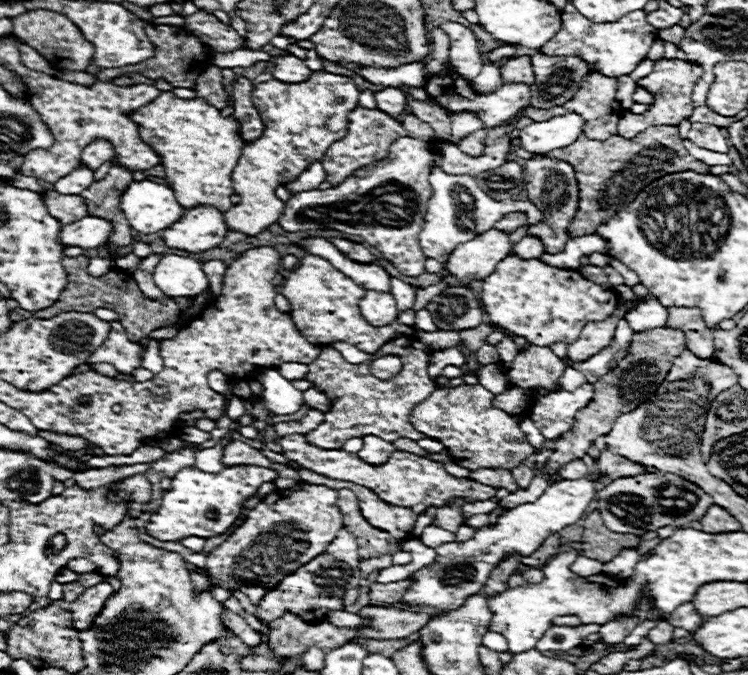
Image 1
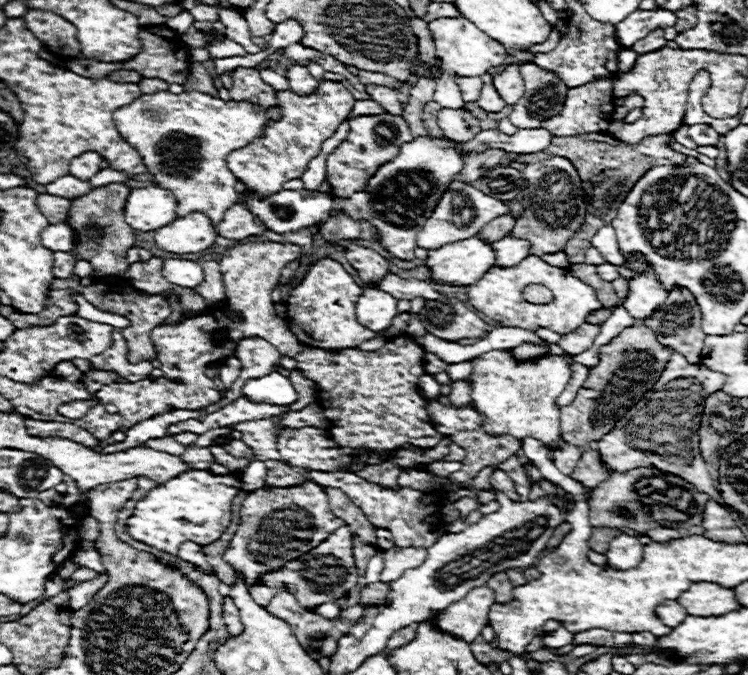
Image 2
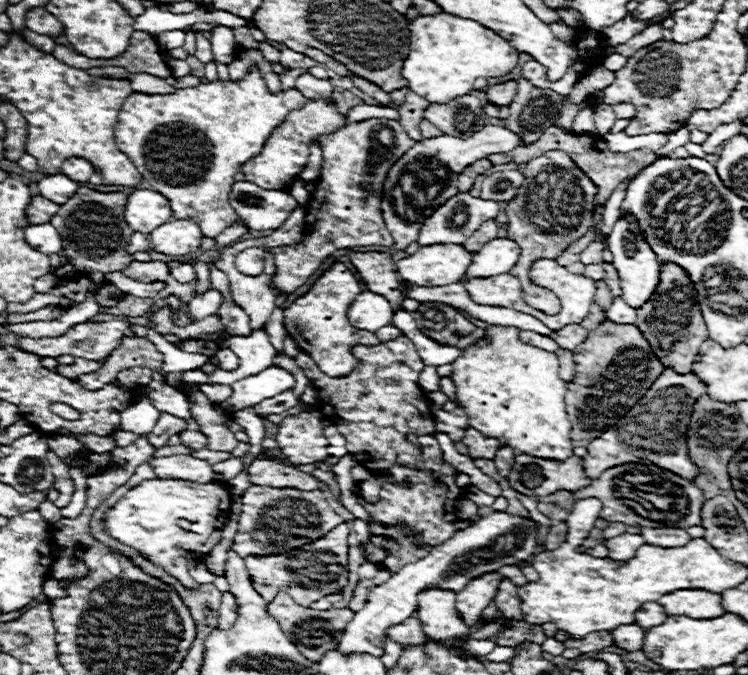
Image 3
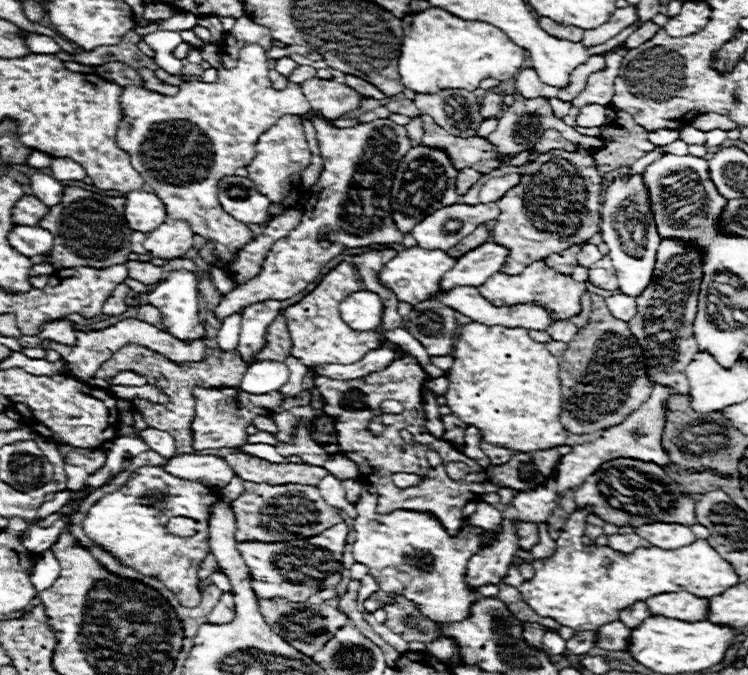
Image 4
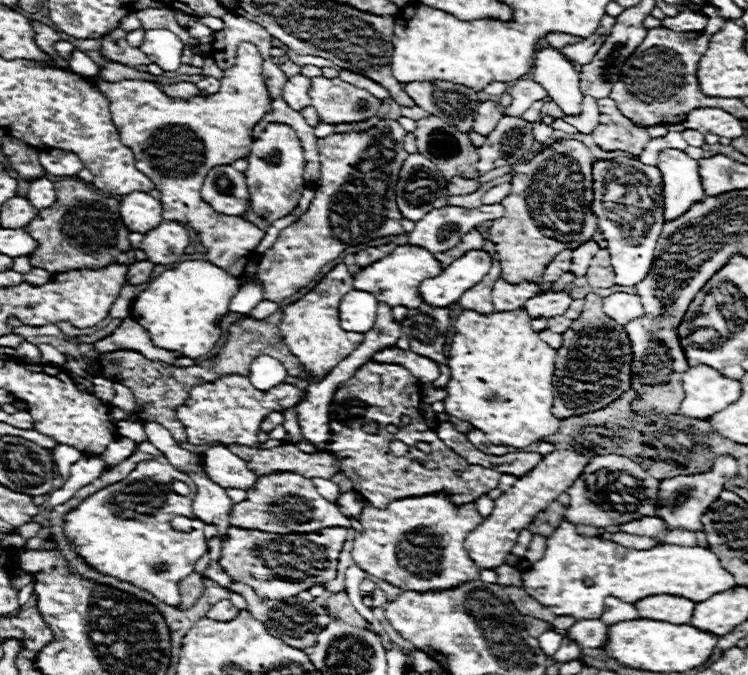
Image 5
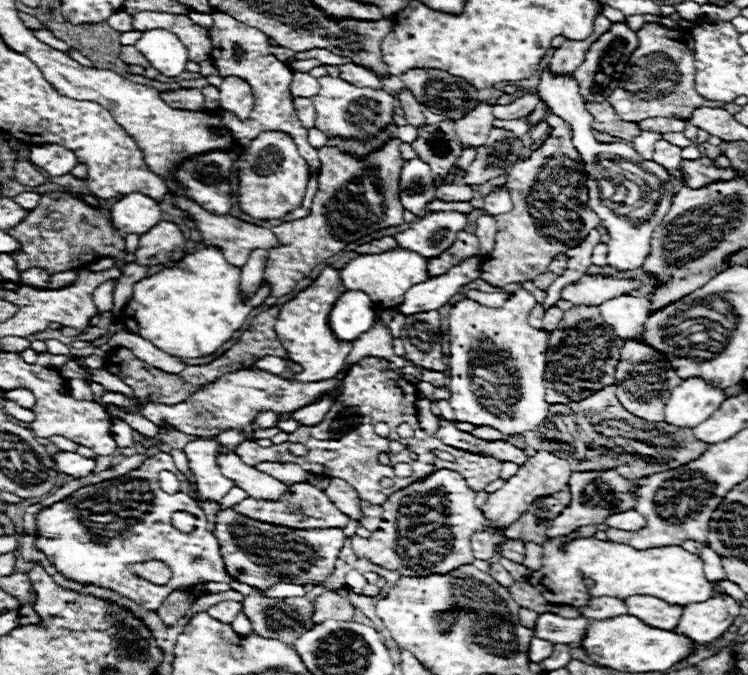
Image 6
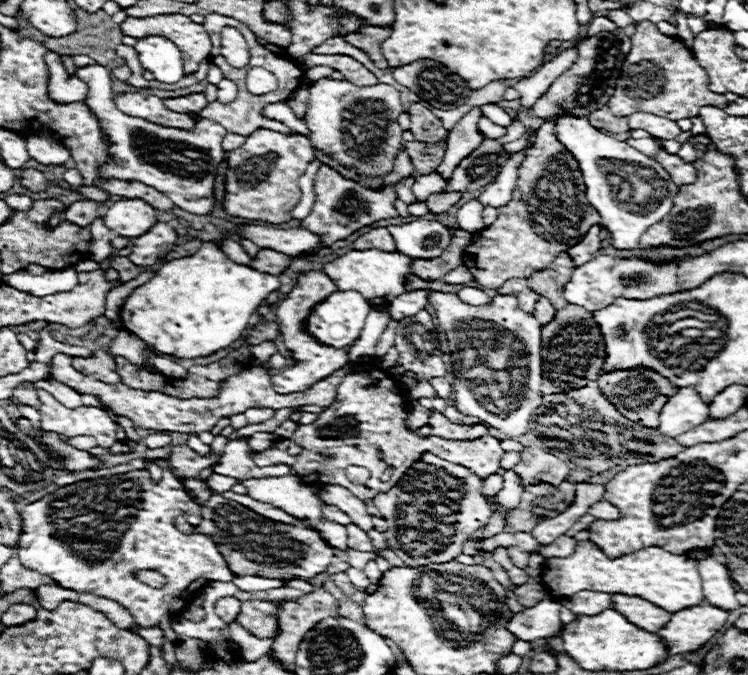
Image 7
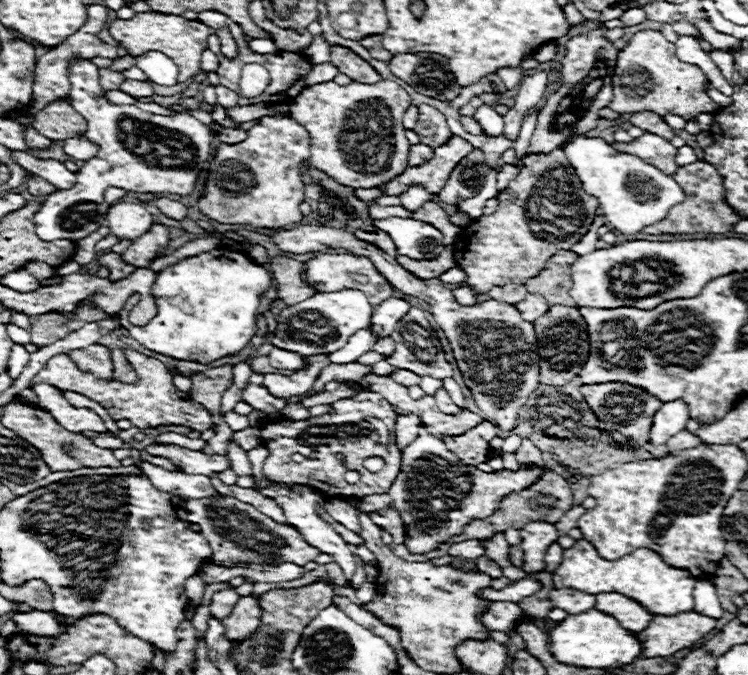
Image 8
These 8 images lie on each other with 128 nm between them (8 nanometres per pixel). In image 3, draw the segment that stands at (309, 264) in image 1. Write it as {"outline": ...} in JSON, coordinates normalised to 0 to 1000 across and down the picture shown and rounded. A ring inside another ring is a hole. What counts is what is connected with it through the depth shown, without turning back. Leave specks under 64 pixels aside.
{"outline":[[[447,388],[406,439],[396,441],[385,456],[380,456],[380,483],[385,495],[396,504],[401,519],[417,524],[425,545],[439,557],[463,557],[471,548],[471,542],[463,542],[463,530],[468,527],[471,513],[508,510],[503,495],[476,489],[465,477],[465,453],[481,433],[481,421],[473,406],[457,388]]]}

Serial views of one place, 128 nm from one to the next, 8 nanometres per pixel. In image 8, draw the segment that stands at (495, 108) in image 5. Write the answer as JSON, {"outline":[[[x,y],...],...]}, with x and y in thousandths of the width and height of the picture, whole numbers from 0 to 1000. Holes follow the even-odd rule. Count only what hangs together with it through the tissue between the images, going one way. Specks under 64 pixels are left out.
{"outline":[[[604,201],[594,216],[580,219],[578,240],[570,240],[567,246],[556,246],[556,249],[543,249],[529,267],[513,273],[513,287],[535,290],[548,273],[567,276],[572,284],[586,287],[596,273],[604,249],[610,249],[610,240],[615,240],[631,222],[634,219],[628,210]]]}

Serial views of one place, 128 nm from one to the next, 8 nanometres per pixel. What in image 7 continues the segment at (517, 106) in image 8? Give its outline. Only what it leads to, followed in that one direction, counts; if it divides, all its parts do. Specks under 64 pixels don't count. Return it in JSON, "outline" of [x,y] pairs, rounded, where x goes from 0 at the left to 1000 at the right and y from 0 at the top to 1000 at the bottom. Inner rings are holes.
{"outline":[[[770,68],[751,74],[735,92],[722,98],[722,104],[717,104],[709,116],[701,116],[693,124],[687,124],[687,130],[695,139],[698,160],[711,160],[714,151],[733,136],[733,130],[741,124],[741,119],[746,113],[751,113],[765,98],[765,92],[770,92],[770,77],[773,77]]]}

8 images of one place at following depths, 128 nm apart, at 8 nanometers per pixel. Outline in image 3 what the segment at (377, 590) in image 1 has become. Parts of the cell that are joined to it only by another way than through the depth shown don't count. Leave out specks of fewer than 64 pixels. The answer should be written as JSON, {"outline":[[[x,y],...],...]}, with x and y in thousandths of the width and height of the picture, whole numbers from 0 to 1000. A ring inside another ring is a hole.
{"outline":[[[481,859],[479,862],[479,868],[476,868],[476,874],[473,874],[473,883],[471,883],[471,889],[468,889],[468,895],[465,895],[465,901],[468,904],[481,904],[487,895],[489,895],[489,889],[492,889],[492,880],[495,880],[495,874],[500,871],[503,865],[497,862],[497,859]]]}

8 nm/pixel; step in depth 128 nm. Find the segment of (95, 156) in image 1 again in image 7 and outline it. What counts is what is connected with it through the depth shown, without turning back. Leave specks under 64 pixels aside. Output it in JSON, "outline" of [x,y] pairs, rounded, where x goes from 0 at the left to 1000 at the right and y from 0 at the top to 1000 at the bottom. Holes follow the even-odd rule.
{"outline":[[[40,201],[35,204],[35,219],[40,234],[45,234],[48,240],[59,243],[59,246],[83,246],[86,240],[94,237],[91,222],[72,210],[70,204],[53,204],[53,201]]]}

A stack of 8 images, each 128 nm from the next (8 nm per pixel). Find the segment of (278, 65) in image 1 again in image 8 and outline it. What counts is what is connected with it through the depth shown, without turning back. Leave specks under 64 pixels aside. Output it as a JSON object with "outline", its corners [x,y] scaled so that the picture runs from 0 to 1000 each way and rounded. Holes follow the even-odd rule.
{"outline":[[[508,119],[503,124],[468,121],[463,127],[452,127],[449,121],[430,121],[406,130],[390,151],[388,166],[396,181],[401,181],[414,199],[414,237],[412,243],[430,252],[449,270],[471,279],[505,279],[532,258],[537,258],[545,246],[545,216],[548,210],[540,201],[537,172],[548,157],[548,142],[524,119]]]}

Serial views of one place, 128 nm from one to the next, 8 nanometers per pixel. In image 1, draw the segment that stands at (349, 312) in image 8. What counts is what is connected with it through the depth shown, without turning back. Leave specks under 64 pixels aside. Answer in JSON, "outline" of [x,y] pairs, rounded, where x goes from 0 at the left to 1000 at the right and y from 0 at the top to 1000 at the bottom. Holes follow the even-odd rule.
{"outline":[[[492,430],[489,439],[481,444],[481,462],[497,483],[524,480],[532,468],[529,441],[521,433]]]}

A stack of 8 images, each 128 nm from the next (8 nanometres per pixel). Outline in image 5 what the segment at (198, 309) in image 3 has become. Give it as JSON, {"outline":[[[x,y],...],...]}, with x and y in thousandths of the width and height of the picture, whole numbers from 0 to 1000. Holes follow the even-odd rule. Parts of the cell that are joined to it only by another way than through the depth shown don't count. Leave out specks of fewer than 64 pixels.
{"outline":[[[324,62],[318,68],[316,95],[299,104],[299,113],[294,116],[294,133],[281,142],[265,139],[254,148],[227,145],[209,124],[193,119],[139,121],[131,113],[118,116],[144,139],[144,148],[150,151],[150,178],[160,193],[160,207],[179,225],[182,249],[206,270],[209,281],[214,281],[219,323],[243,329],[270,347],[267,359],[275,367],[278,388],[313,412],[326,406],[353,344],[326,323],[299,320],[283,311],[283,305],[270,296],[267,279],[283,249],[307,246],[334,228],[337,190],[364,166],[364,142],[350,116],[350,95],[353,89],[345,71],[334,62]],[[404,110],[394,111],[384,119],[377,145],[390,163],[401,166],[414,154],[412,130],[414,130],[414,119]]]}

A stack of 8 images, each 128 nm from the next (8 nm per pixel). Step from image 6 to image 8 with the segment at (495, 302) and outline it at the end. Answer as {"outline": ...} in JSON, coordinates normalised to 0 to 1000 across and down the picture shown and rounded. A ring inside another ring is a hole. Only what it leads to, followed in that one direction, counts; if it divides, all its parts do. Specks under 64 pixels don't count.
{"outline":[[[612,427],[612,430],[607,430],[607,439],[615,450],[636,450],[639,447],[639,436],[628,427]]]}

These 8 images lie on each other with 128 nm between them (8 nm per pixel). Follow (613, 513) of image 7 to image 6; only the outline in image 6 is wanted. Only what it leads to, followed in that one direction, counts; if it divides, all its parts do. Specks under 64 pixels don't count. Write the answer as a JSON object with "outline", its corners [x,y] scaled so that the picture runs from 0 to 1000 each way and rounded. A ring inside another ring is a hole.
{"outline":[[[840,756],[832,761],[818,761],[816,767],[810,767],[810,776],[816,782],[829,782],[829,785],[856,785],[864,779],[864,770],[850,756]]]}

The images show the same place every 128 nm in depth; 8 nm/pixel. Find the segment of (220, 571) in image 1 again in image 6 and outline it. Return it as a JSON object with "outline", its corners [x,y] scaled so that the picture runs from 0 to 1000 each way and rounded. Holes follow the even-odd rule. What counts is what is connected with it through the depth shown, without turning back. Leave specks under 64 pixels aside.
{"outline":[[[396,714],[385,720],[385,726],[372,738],[372,741],[342,741],[342,738],[329,738],[321,747],[310,753],[318,761],[326,761],[329,767],[345,770],[345,773],[358,773],[366,779],[385,779],[393,785],[414,785],[414,782],[433,782],[433,779],[455,779],[460,782],[465,776],[465,764],[457,761],[441,741],[439,735],[425,726],[422,720],[412,714]]]}

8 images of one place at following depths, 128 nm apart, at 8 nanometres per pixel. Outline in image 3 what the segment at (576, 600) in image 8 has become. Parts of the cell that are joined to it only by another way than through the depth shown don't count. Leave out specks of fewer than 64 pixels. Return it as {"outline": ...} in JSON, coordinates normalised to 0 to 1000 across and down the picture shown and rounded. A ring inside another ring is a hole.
{"outline":[[[864,892],[858,904],[853,904],[850,910],[850,924],[856,924],[858,930],[872,930],[872,927],[882,927],[882,921],[888,921],[890,916],[893,910],[880,892]]]}

